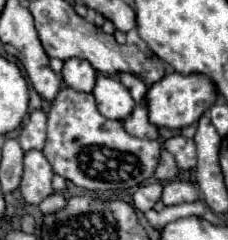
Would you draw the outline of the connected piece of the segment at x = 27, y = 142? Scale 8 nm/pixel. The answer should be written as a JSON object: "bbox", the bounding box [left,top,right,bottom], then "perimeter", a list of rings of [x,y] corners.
{"bbox":[19,108,47,150],"perimeter":[[[39,108],[33,110],[29,116],[29,122],[23,126],[19,144],[23,150],[43,150],[45,144],[45,134],[47,134],[47,114]]]}

